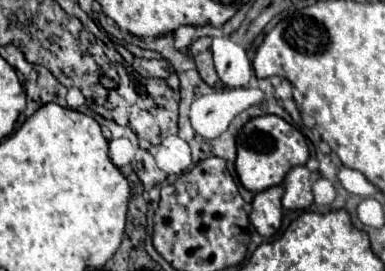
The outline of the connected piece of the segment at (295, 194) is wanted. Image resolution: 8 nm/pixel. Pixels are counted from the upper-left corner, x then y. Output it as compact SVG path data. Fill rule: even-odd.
M295 166L287 172L283 180L283 208L287 210L307 210L313 204L311 186L319 178L317 172L307 170L305 166Z

